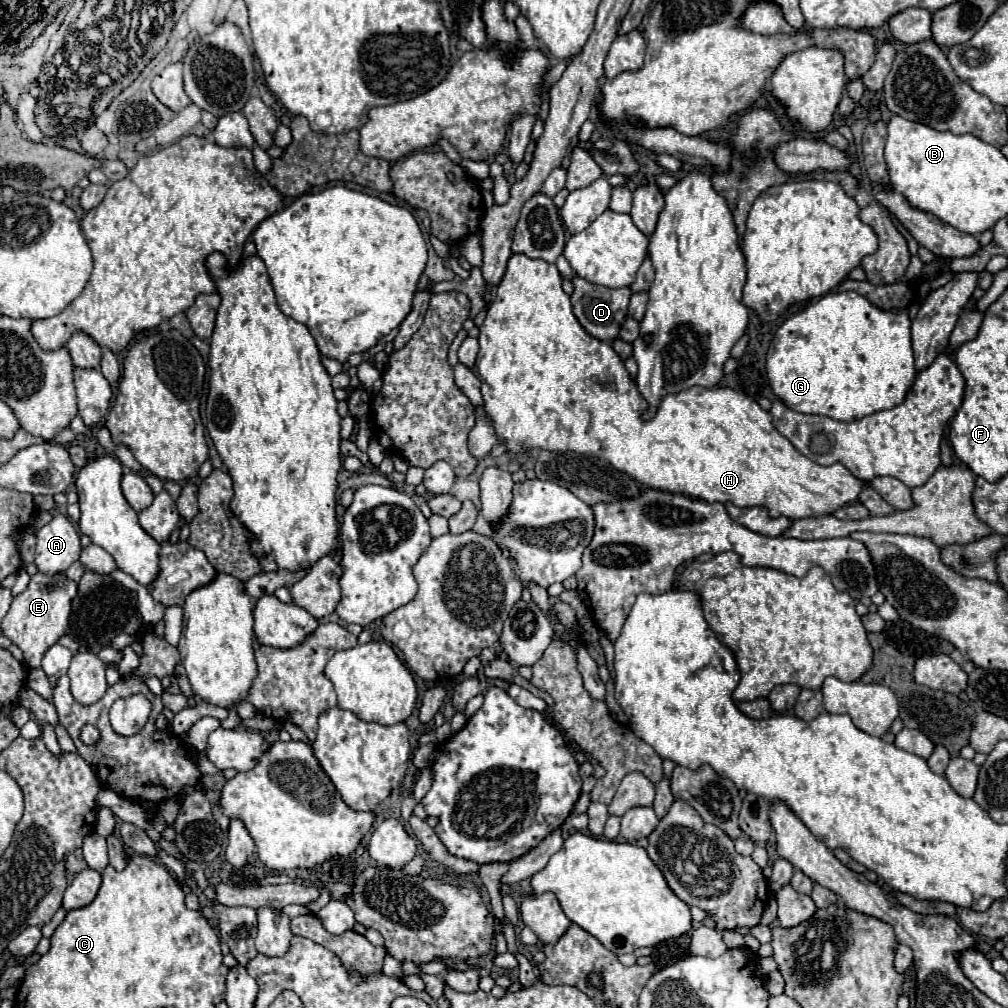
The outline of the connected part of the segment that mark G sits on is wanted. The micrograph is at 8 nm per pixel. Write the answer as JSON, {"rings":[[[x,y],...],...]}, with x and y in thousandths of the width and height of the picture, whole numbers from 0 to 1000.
{"rings":[[[825,290],[810,300],[806,298],[770,327],[760,353],[760,369],[767,390],[788,409],[843,419],[865,409],[883,407],[897,399],[909,377],[901,308],[875,308],[849,290]]]}

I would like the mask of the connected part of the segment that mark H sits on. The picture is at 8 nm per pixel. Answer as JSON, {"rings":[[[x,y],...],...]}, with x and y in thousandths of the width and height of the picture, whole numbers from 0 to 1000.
{"rings":[[[508,252],[502,264],[502,272],[498,276],[498,280],[494,282],[492,288],[492,296],[484,306],[482,317],[476,325],[476,349],[472,355],[472,371],[476,373],[479,379],[477,389],[480,397],[480,409],[482,413],[488,417],[488,423],[494,431],[494,437],[502,440],[504,446],[508,448],[518,448],[518,446],[528,446],[528,444],[538,444],[538,446],[552,446],[552,448],[575,448],[575,450],[587,450],[593,452],[601,458],[605,458],[609,464],[617,466],[619,470],[625,470],[629,476],[637,478],[643,484],[651,484],[651,486],[661,486],[661,488],[675,488],[687,494],[694,494],[700,498],[726,498],[728,502],[734,504],[746,504],[746,502],[758,502],[762,506],[764,514],[772,514],[772,512],[780,512],[784,516],[796,516],[796,514],[813,514],[813,512],[821,512],[827,506],[841,502],[841,500],[849,500],[853,498],[853,488],[859,484],[861,478],[849,474],[837,460],[829,458],[823,462],[813,462],[810,458],[806,458],[804,454],[800,454],[798,450],[794,450],[782,435],[778,435],[766,421],[766,413],[756,407],[746,395],[742,395],[738,389],[730,389],[726,385],[696,385],[696,383],[687,383],[683,387],[677,387],[675,391],[669,393],[661,393],[653,405],[653,409],[649,411],[647,417],[639,419],[635,415],[635,409],[641,405],[641,399],[635,395],[629,377],[623,373],[619,359],[615,357],[615,353],[607,347],[607,343],[603,339],[597,339],[593,335],[587,335],[571,317],[569,310],[567,310],[567,300],[565,294],[558,288],[558,274],[552,266],[552,262],[544,262],[536,256],[524,256],[522,252]]]}

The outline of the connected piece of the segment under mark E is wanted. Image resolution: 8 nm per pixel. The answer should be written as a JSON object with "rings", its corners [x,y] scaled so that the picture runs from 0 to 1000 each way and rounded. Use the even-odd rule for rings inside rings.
{"rings":[[[36,567],[34,571],[30,571],[28,583],[12,595],[12,601],[2,615],[2,627],[24,647],[24,655],[30,663],[40,661],[44,647],[65,629],[69,601],[75,587],[77,579],[73,575],[67,575],[65,567],[60,567],[56,571]]]}

